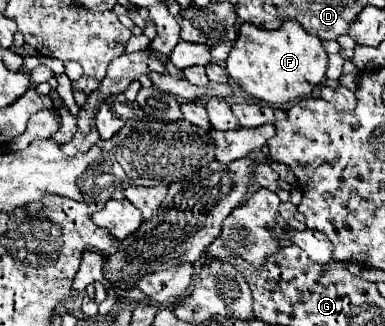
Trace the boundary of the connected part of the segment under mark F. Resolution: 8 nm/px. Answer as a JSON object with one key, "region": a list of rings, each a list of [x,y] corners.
{"region":[[[288,20],[272,32],[242,24],[226,60],[226,70],[230,78],[250,96],[270,104],[286,104],[294,98],[310,96],[314,92],[314,88],[324,80],[326,62],[328,54],[322,46],[322,40],[308,34],[298,22]]]}

